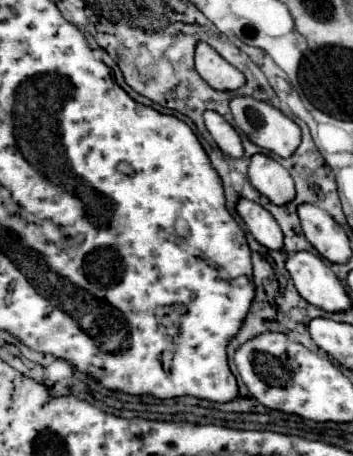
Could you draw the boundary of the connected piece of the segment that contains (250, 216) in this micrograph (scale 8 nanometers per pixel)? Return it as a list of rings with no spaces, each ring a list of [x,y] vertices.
[[[239,199],[237,213],[243,217],[243,221],[247,223],[247,229],[263,247],[271,251],[283,249],[283,231],[279,229],[277,221],[271,217],[267,209],[263,209],[259,203]]]

